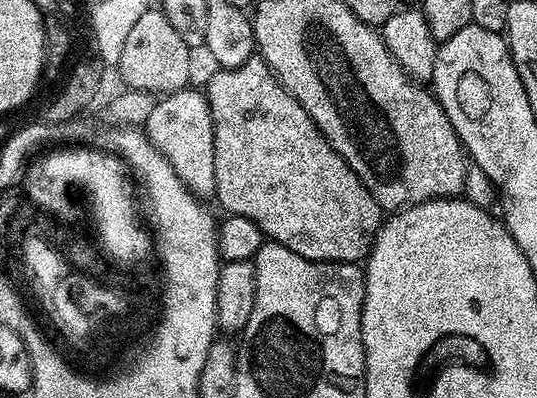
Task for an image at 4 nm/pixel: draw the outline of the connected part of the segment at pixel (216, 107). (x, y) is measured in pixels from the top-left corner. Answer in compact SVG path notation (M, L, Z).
M260 56L250 57L237 69L218 68L214 72L215 74L207 80L206 86L204 85L204 93L210 105L212 124L214 125L214 147L216 148L216 188L214 193L216 202L226 209L225 213L244 216L248 220L252 220L252 224L256 224L256 228L260 228L269 241L279 242L284 248L292 248L292 252L296 252L296 256L304 256L313 262L358 264L369 258L370 249L374 247L374 237L378 235L378 230L384 221L384 211L381 206L376 204L372 192L368 192L368 188L362 183L357 172L346 163L345 157L341 153L338 155L339 151L331 146L330 141L318 130L318 123L310 117L309 109L301 106L296 100L296 96L292 96L286 91L286 87L280 84L278 77L270 71L268 64Z

